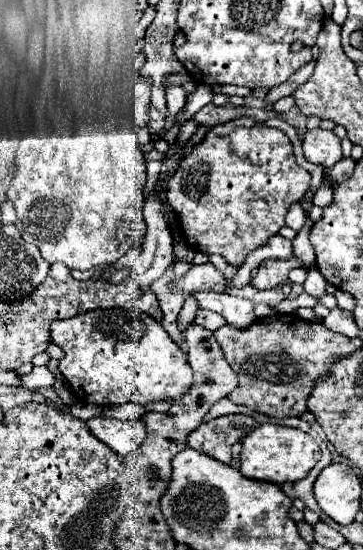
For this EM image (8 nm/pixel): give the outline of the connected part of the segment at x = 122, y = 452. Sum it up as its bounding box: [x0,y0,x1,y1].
[86,417,146,457]

